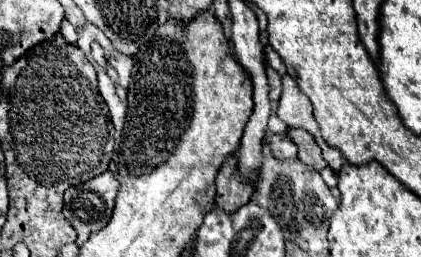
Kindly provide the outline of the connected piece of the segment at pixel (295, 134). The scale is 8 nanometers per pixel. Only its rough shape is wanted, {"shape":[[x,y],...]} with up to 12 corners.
{"shape":[[288,129],[298,159],[316,171],[328,165],[314,137],[304,129]]}

